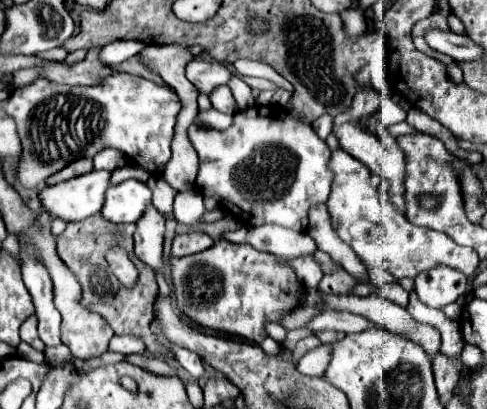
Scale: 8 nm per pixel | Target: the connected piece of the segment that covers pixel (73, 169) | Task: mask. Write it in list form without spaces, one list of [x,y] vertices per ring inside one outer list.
[[[76,159],[74,163],[66,165],[62,171],[56,171],[54,175],[50,175],[46,179],[46,185],[60,183],[64,179],[72,179],[72,177],[78,177],[78,175],[84,175],[84,173],[90,173],[90,171],[92,171],[92,159]]]

